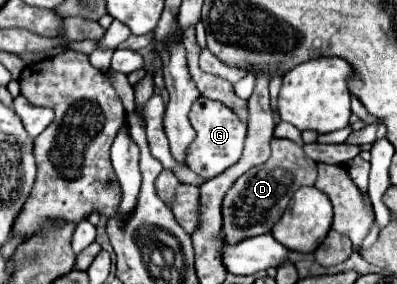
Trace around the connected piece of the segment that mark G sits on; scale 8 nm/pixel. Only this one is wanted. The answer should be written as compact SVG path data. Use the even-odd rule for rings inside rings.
M199 97L193 103L193 107L191 107L189 123L195 129L197 137L195 137L195 141L187 149L185 163L197 175L201 175L203 179L217 177L219 173L223 173L225 169L229 169L231 165L235 165L239 161L241 151L243 151L243 141L245 141L247 125L229 107L225 107L221 101Z

